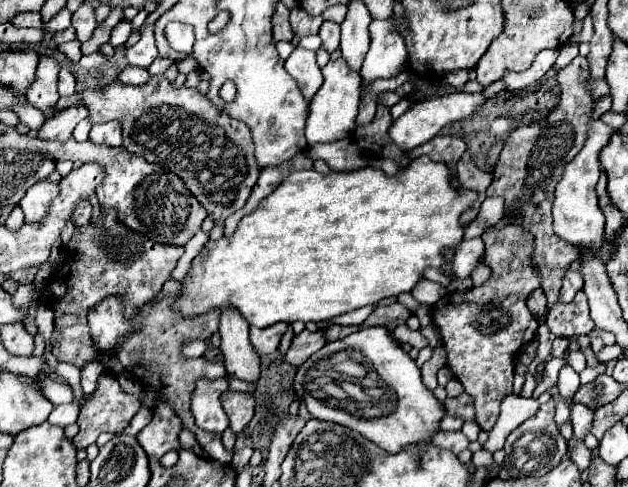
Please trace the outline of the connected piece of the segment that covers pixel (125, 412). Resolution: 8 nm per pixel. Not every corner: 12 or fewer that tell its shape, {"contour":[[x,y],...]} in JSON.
{"contour":[[114,375],[80,409],[72,439],[86,449],[100,433],[122,433],[140,409]]}

